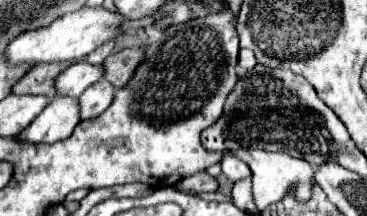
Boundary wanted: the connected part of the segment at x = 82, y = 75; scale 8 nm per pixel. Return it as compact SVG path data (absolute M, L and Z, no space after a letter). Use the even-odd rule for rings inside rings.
M77 61L57 75L55 79L55 95L71 95L79 97L89 85L99 81L103 75L101 65L89 65L87 61Z

